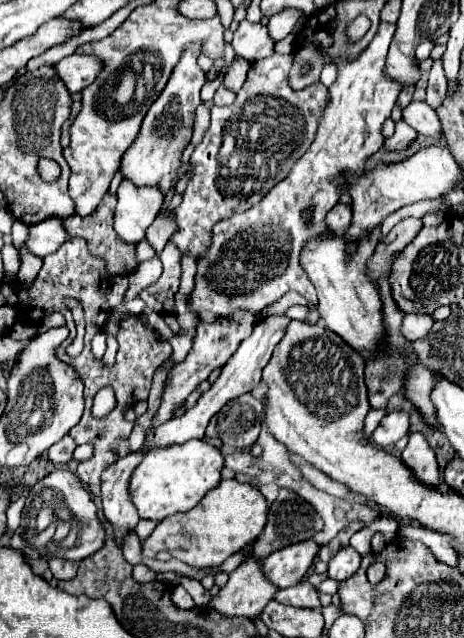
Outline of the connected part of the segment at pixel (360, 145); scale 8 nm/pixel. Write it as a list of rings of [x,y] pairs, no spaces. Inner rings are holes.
[[[380,22],[374,40],[358,58],[340,58],[340,62],[336,62],[338,78],[330,86],[330,104],[324,110],[316,140],[308,152],[296,162],[288,178],[276,184],[260,204],[214,226],[212,246],[206,258],[198,262],[196,284],[190,294],[190,310],[194,314],[202,310],[230,314],[236,308],[262,310],[264,306],[274,304],[288,290],[302,294],[312,304],[318,302],[316,290],[302,272],[298,256],[312,234],[328,230],[324,216],[339,202],[340,195],[336,195],[338,174],[344,170],[360,174],[366,158],[378,152],[386,140],[382,136],[382,124],[390,118],[392,106],[402,90],[402,86],[396,86],[396,82],[388,80],[384,74],[384,62],[394,32],[396,24]],[[308,206],[314,206],[314,218],[310,224],[306,224],[302,216],[302,210]]]

